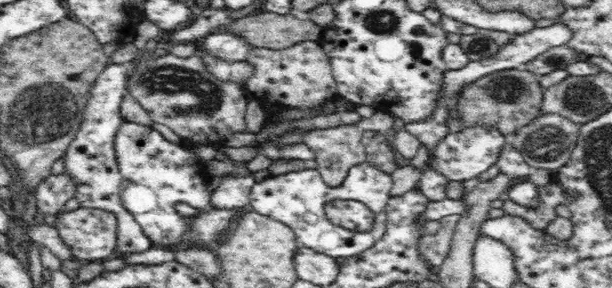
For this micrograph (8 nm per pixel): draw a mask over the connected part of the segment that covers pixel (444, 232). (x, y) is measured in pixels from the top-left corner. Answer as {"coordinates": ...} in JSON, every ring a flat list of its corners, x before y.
{"coordinates":[[455,226,440,227,434,234,424,235,419,239,419,250,422,259,428,263,428,269,433,266,441,266,452,246,452,238]]}

